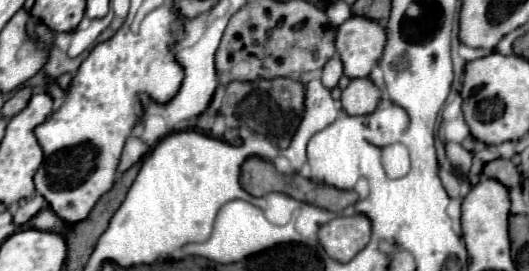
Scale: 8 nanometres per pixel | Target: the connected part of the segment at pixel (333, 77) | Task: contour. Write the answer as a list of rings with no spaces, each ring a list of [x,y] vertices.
[[[334,54],[334,58],[330,58],[330,62],[326,62],[326,66],[322,68],[322,84],[332,90],[338,84],[340,76],[342,76],[342,62]]]

